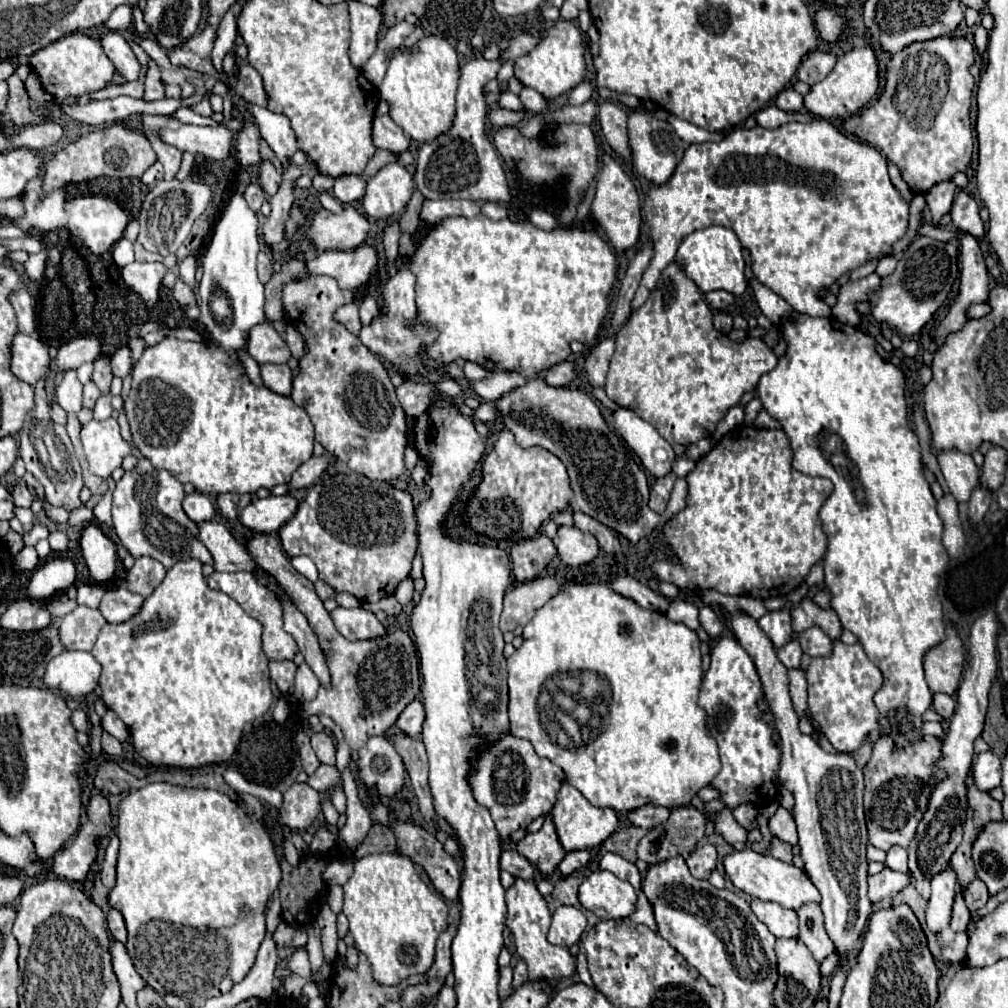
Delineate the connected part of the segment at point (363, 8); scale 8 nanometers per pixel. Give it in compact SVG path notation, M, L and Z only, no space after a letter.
M350 1L350 21L352 21L352 43L350 59L356 67L362 67L366 59L374 53L378 33L382 27L382 13L376 7L364 5L360 1Z

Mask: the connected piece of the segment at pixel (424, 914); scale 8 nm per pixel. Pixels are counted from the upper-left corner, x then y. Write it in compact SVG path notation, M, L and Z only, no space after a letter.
M396 851L370 853L362 859L356 859L354 875L344 883L344 915L350 921L350 935L354 937L358 951L368 957L372 975L382 985L396 985L408 975L424 975L434 963L436 939L448 927L448 907L444 897L422 881L410 857Z

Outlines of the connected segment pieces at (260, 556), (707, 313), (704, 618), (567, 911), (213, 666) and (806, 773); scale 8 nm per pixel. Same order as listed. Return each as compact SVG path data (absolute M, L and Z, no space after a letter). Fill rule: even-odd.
M256 533L252 539L244 545L248 555L256 561L258 567L272 573L278 583L288 591L296 607L308 617L324 653L328 659L328 667L332 673L332 689L320 687L318 697L310 703L300 705L298 713L300 717L310 715L330 715L342 729L346 743L352 749L352 759L356 761L356 751L366 743L372 735L386 735L398 721L404 707L416 699L420 693L420 679L418 679L418 655L412 639L408 633L396 629L384 637L370 639L370 641L348 641L334 629L334 623L324 609L322 601L314 593L314 585L300 575L288 561L286 553L282 551L280 541L276 541L270 533ZM400 649L400 653L398 653ZM404 649L404 651L402 651Z
M672 261L660 273L648 301L630 315L616 337L616 351L610 359L606 377L606 395L620 407L632 409L638 417L644 417L644 421L648 421L668 443L688 445L702 437L710 437L726 411L736 405L744 393L752 391L758 385L758 379L774 369L776 361L772 349L766 347L762 339L738 343L730 341L724 333L718 333L712 325L712 311L696 283L684 275L678 261Z
M704 605L699 609L699 620L702 628L712 639L718 639L724 631L724 625L710 606Z
M560 907L552 915L552 925L548 931L548 941L552 945L572 947L580 941L580 935L586 929L586 917L576 907Z
M188 559L188 561L178 561L166 571L164 581L154 589L150 597L144 599L144 605L140 611L124 621L124 623L106 623L98 635L98 641L94 649L90 651L96 661L102 665L102 677L100 677L100 689L102 689L102 699L108 709L112 709L128 727L136 751L148 759L156 767L204 767L212 763L222 763L228 761L238 743L240 735L246 723L262 717L270 705L272 705L272 689L270 689L270 669L268 669L268 657L262 651L262 623L258 623L254 617L250 617L232 597L228 597L222 591L214 591L208 587L204 575L202 575L202 563L198 559Z
M736 615L732 617L732 627L736 639L754 659L764 687L764 695L766 699L770 699L770 707L774 711L776 729L782 739L778 779L780 785L788 789L796 799L792 815L798 825L798 845L800 857L804 861L804 871L822 893L820 907L824 913L824 927L834 943L838 967L842 967L842 963L852 967L858 959L862 935L872 915L872 903L868 899L868 831L862 809L862 769L856 767L850 753L826 753L810 735L800 733L798 717L792 709L788 695L788 669L778 661L772 641L758 627L756 619L748 615ZM854 811L858 811L858 815Z

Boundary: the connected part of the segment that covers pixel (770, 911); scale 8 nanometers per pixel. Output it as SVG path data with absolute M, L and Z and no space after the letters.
M754 899L750 905L754 915L774 937L798 937L798 915L792 909L784 909L776 903L764 903L760 899Z

